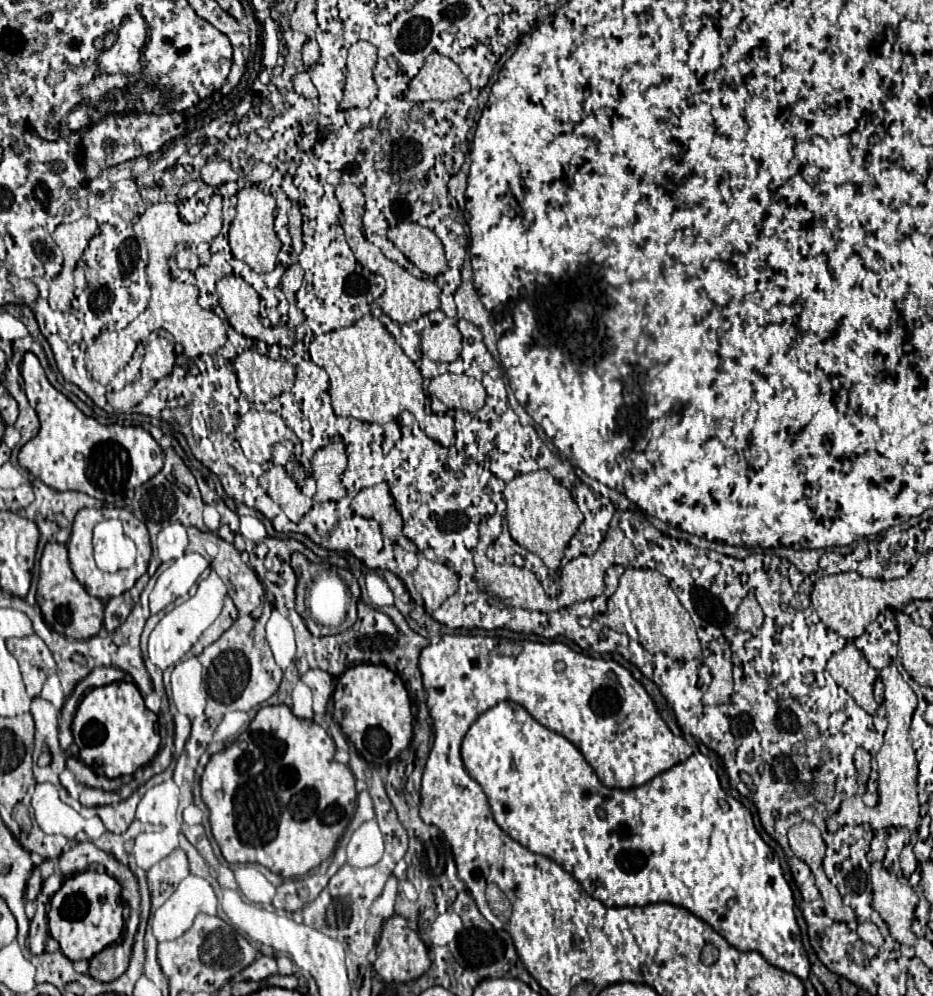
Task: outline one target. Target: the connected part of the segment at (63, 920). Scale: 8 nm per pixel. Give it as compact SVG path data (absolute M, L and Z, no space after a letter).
M87 870L67 878L61 890L51 898L49 932L61 944L61 952L69 960L91 960L95 954L115 944L123 930L121 888L115 878Z

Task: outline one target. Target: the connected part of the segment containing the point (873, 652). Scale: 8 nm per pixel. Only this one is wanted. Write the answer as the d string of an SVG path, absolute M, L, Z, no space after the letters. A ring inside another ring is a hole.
M891 609L879 614L865 630L854 640L868 664L890 664L897 656L899 634L895 616Z

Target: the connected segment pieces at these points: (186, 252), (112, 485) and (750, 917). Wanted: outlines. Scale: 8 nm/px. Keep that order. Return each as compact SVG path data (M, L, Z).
M185 248L176 254L176 262L181 269L192 269L192 264L199 264L199 259L193 251Z
M27 352L21 364L25 394L41 420L41 430L19 452L19 464L57 492L85 492L105 504L125 506L135 488L163 468L163 450L141 426L103 426L85 416L69 398L51 386L35 354Z
M499 702L497 706L489 708L487 712L483 712L473 726L469 728L469 732L463 738L463 746L461 746L461 758L463 764L469 772L469 776L473 780L479 782L479 786L483 788L483 792L489 798L489 806L493 812L495 822L501 826L501 830L511 836L513 840L517 840L521 846L529 848L535 854L543 854L551 860L555 860L557 864L561 864L567 872L571 872L579 884L583 886L583 890L603 902L605 906L647 906L653 902L669 902L675 906L681 906L685 910L689 910L691 914L695 914L697 918L705 920L709 926L713 926L715 932L719 932L731 946L735 946L737 950L749 950L749 952L759 952L771 966L783 968L785 972L795 974L801 980L807 980L809 976L809 960L805 954L805 948L801 944L801 932L799 926L795 924L795 912L793 912L793 892L785 880L783 870L780 865L779 858L774 851L769 848L769 844L765 844L765 840L759 836L759 832L755 830L753 824L753 816L751 812L733 796L729 796L721 782L717 772L711 766L711 760L707 756L703 756L701 752L695 752L691 758L687 758L685 762L673 766L667 772L661 772L659 776L655 776L653 780L649 780L643 786L637 788L629 788L629 790L619 790L619 788L607 788L599 782L597 774L593 772L593 768L585 762L583 754L561 734L541 726L521 704L515 702Z

